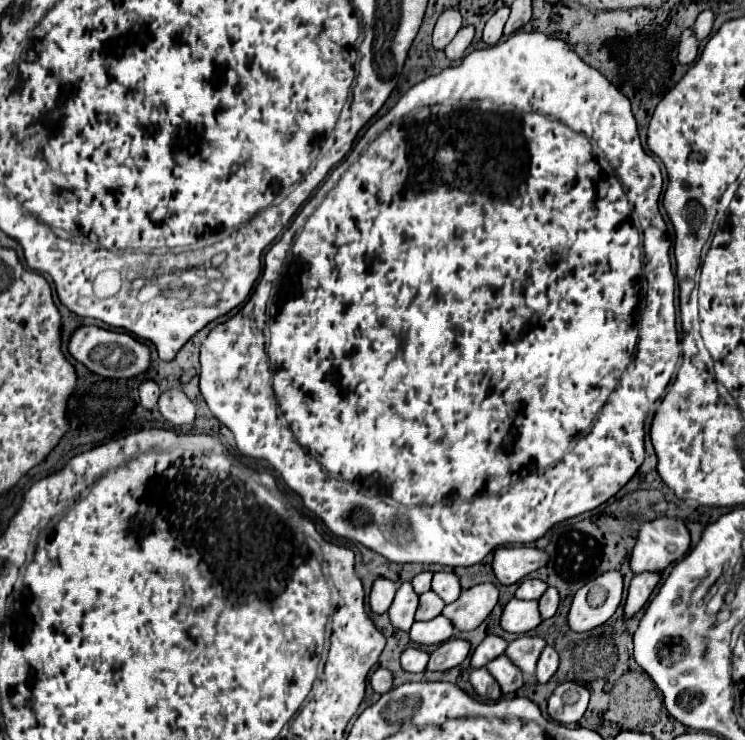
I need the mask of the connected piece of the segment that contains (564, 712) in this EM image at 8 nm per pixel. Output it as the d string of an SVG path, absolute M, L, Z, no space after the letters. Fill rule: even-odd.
M562 682L548 698L548 714L554 722L572 724L578 722L588 706L590 692L576 682Z

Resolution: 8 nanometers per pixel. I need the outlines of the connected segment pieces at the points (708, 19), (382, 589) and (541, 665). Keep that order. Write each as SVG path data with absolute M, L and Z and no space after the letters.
M710 10L702 12L702 14L696 18L696 22L694 22L694 34L696 34L698 40L704 40L704 38L710 34L712 22L714 22L714 14L712 14Z
M386 578L376 580L372 586L372 592L370 592L370 610L374 614L384 614L390 608L394 594L396 594L396 588L390 580L386 580Z
M546 646L538 658L538 666L536 666L536 678L540 684L546 684L554 672L558 670L558 652L552 646Z

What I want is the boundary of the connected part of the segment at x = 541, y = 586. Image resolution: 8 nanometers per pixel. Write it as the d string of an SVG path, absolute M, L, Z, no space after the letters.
M524 580L516 590L516 598L518 600L538 600L546 592L546 588L548 586L542 580Z

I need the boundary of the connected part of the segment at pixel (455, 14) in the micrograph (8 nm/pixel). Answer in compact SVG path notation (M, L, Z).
M446 10L438 18L436 28L434 28L434 48L436 50L444 50L452 42L452 38L460 30L460 26L462 26L460 12L458 10Z

